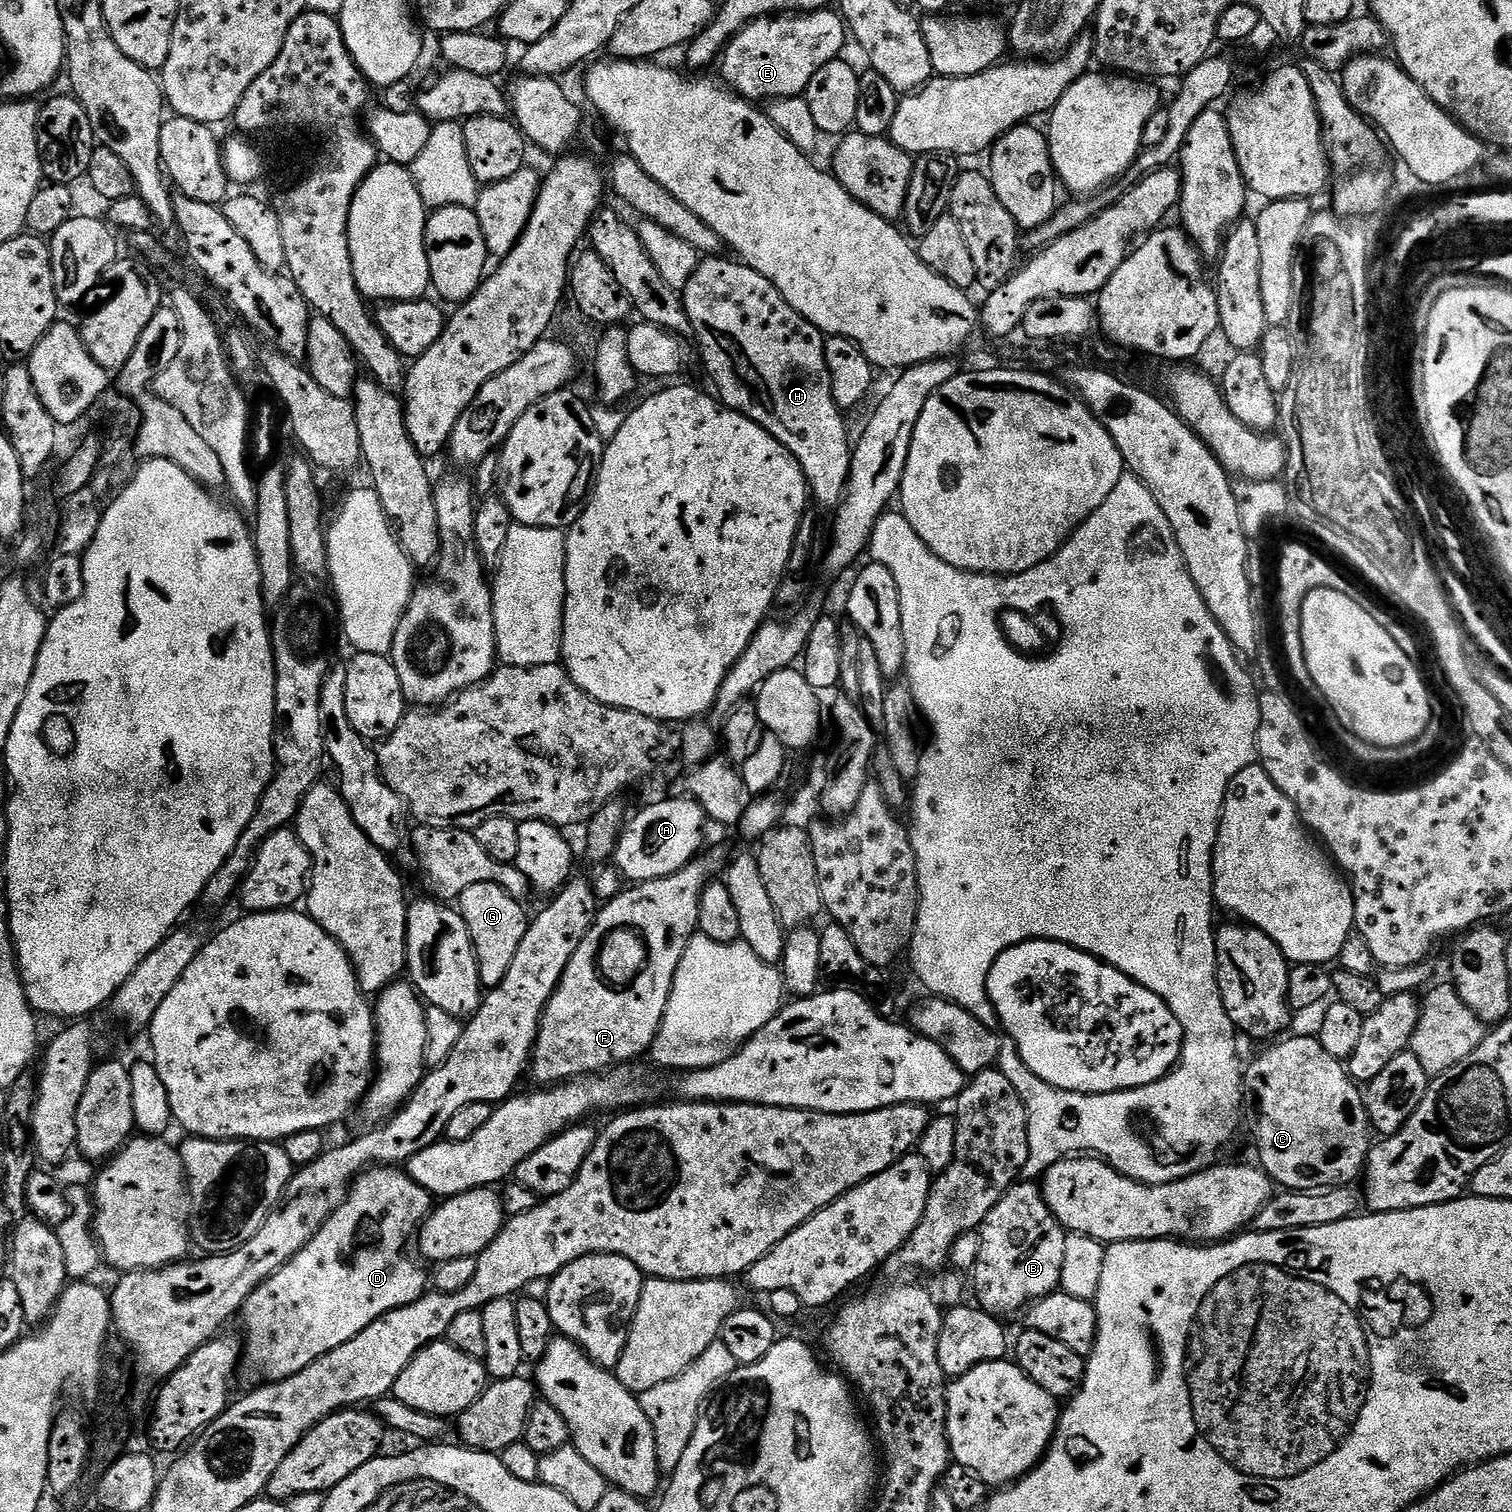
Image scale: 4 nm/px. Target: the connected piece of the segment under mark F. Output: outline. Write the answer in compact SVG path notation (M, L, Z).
M716 848L713 852L705 851L699 858L692 860L682 870L678 870L673 876L663 876L657 880L645 880L637 883L635 886L625 887L613 898L607 901L597 911L596 921L590 926L590 930L586 934L586 938L582 938L582 942L578 946L578 950L574 950L574 954L570 958L570 962L566 966L566 970L562 974L560 984L556 987L556 993L550 998L550 1002L544 1007L544 1016L540 1020L540 1032L536 1036L536 1047L532 1050L532 1059L530 1061L530 1076L537 1080L540 1086L555 1086L565 1080L574 1080L578 1076L591 1076L599 1074L609 1068L627 1065L629 1062L636 1062L640 1055L647 1053L651 1049L652 1044L656 1041L656 1036L660 1032L660 1023L666 1014L666 1006L670 998L670 990L674 982L674 974L678 970L678 962L682 962L682 954L686 950L686 946L692 941L692 937L697 935L700 927L700 899L704 893L706 885L713 883L716 876L725 871L726 859L724 860L724 852L720 848Z

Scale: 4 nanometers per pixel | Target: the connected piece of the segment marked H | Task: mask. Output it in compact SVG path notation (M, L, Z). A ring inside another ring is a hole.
M701 259L700 265L696 267L690 278L690 282L682 291L684 309L692 323L694 337L696 336L697 342L700 343L700 352L704 355L704 368L708 371L709 378L716 383L717 390L715 389L715 391L718 393L718 399L726 407L741 412L746 418L758 422L758 426L762 426L774 439L782 442L782 446L786 446L786 450L790 450L790 454L794 454L794 458L802 466L804 476L808 479L811 499L815 503L817 500L824 508L835 509L839 505L840 499L843 498L844 491L848 488L853 445L850 440L848 444L848 428L844 425L845 413L834 402L834 390L830 390L830 370L826 370L826 354L824 353L826 337L806 318L802 318L802 314L795 312L790 306L790 302L786 302L786 298L782 298L780 291L766 278L762 278L762 274L758 274L758 270L754 270L746 263L737 262L735 259L732 259L733 261L720 259Z

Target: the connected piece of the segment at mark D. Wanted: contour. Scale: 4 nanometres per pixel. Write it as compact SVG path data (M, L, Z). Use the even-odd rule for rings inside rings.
M373 1166L360 1173L352 1181L347 1200L334 1210L318 1234L246 1298L242 1317L248 1327L248 1341L245 1339L242 1344L243 1363L248 1363L249 1370L261 1376L261 1381L285 1380L298 1374L298 1370L306 1370L310 1362L330 1354L330 1350L338 1350L342 1342L350 1342L382 1314L422 1298L430 1288L429 1269L420 1268L421 1261L411 1260L404 1247L411 1236L413 1239L419 1233L433 1207L432 1193L418 1186L403 1167Z

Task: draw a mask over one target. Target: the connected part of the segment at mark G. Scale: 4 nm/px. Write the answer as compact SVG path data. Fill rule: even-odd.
M478 882L470 886L470 890L462 890L458 897L458 911L470 930L480 983L485 989L496 988L498 982L506 978L506 970L510 970L510 962L514 962L514 954L522 938L526 938L530 916L524 913L524 907L521 901L510 898L502 886L494 886L490 882Z

